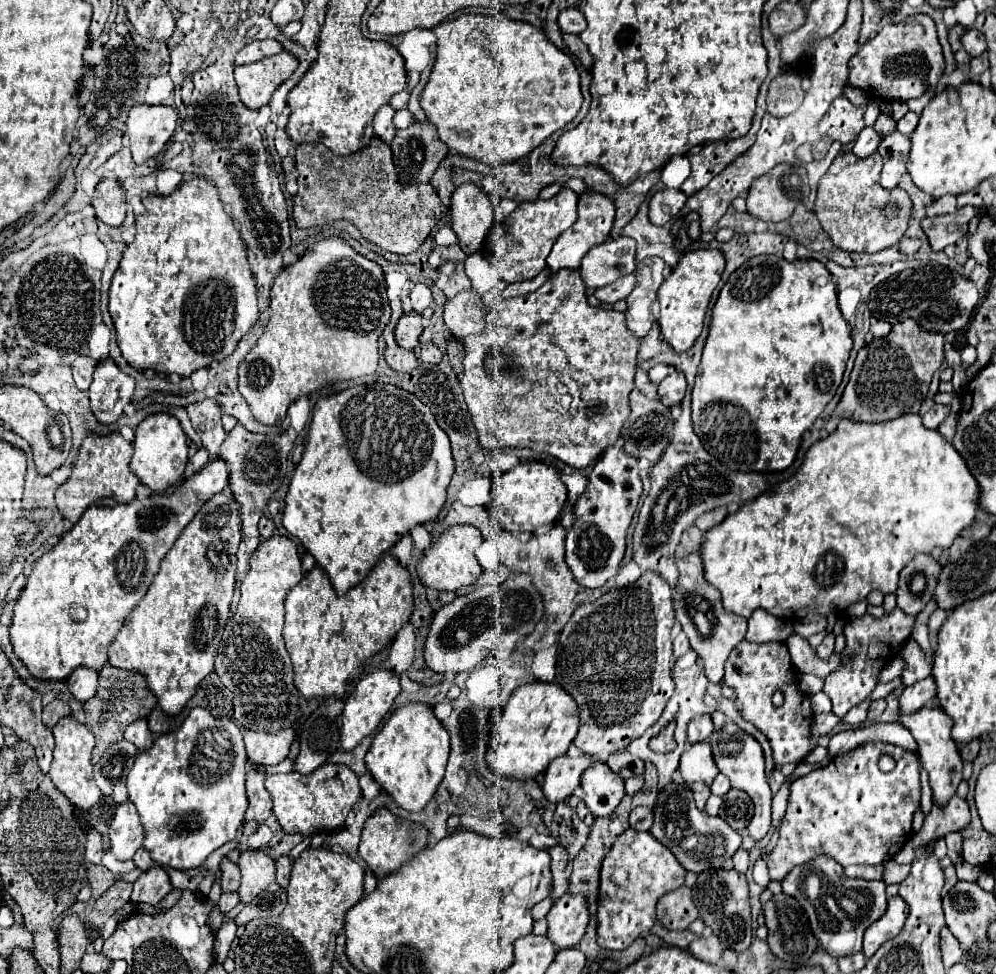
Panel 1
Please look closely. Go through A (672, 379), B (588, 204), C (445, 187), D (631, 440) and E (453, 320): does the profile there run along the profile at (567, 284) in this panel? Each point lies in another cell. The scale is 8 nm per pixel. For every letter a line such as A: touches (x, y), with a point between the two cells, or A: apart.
A: apart
B: touches (564, 268)
C: apart
D: touches (628, 403)
E: touches (479, 331)

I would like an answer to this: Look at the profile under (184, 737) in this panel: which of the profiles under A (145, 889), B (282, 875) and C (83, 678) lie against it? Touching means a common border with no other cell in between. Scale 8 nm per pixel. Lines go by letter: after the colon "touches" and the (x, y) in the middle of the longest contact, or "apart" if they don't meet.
A: touches (160, 866)
B: apart
C: apart

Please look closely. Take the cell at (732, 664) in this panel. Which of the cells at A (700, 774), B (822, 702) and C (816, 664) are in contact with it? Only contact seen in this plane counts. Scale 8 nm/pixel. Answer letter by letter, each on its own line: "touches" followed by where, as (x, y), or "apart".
A: apart
B: touches (810, 705)
C: touches (790, 657)

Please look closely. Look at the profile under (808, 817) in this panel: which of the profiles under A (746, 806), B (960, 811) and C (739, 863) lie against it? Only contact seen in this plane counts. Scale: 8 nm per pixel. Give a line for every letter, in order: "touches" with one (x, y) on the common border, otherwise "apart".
A: apart
B: touches (902, 846)
C: apart

